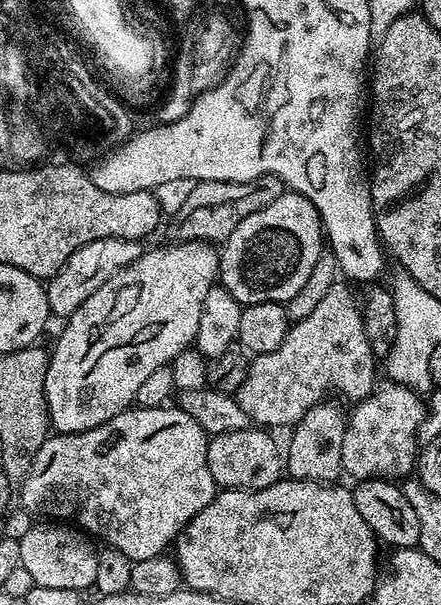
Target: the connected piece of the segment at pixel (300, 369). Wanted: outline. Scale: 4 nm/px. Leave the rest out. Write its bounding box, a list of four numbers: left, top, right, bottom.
[236,284,375,428]

